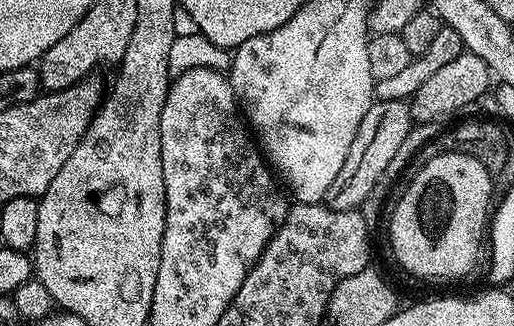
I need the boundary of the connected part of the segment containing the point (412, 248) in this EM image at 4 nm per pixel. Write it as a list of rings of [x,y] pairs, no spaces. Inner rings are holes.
[[[440,154],[435,156],[435,160],[431,160],[420,170],[414,178],[408,179],[405,191],[401,194],[401,199],[393,206],[393,215],[389,218],[389,246],[393,249],[393,258],[406,270],[409,274],[414,274],[417,278],[461,278],[464,274],[469,274],[473,270],[473,265],[477,262],[477,257],[483,254],[483,239],[487,234],[487,223],[491,217],[491,203],[489,201],[495,198],[493,181],[487,176],[487,168],[483,168],[483,164],[479,164],[479,160],[475,160],[466,154]]]

